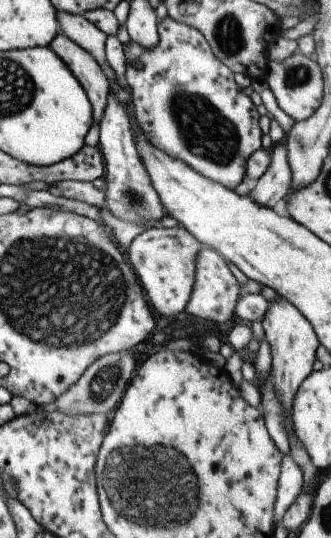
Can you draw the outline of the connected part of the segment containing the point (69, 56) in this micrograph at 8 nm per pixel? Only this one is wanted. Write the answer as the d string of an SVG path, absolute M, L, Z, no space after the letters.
M60 31L53 36L48 48L69 68L69 72L85 90L93 112L93 123L97 125L105 110L109 82L99 64L93 56L66 38Z

